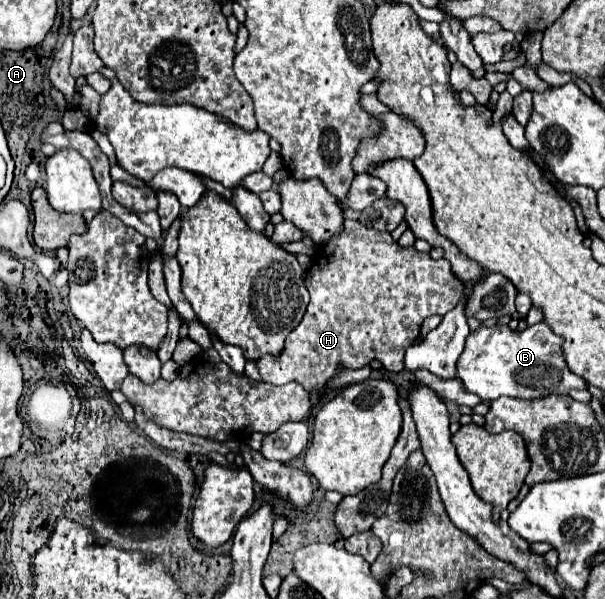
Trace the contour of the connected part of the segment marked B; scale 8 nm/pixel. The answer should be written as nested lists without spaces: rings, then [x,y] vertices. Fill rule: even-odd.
[[[538,323],[524,331],[512,331],[508,325],[480,327],[466,339],[466,349],[458,359],[458,373],[464,389],[476,393],[482,401],[498,397],[514,397],[534,401],[548,395],[570,395],[572,389],[588,389],[588,381],[574,375],[564,361],[562,337],[552,333],[548,325]]]

